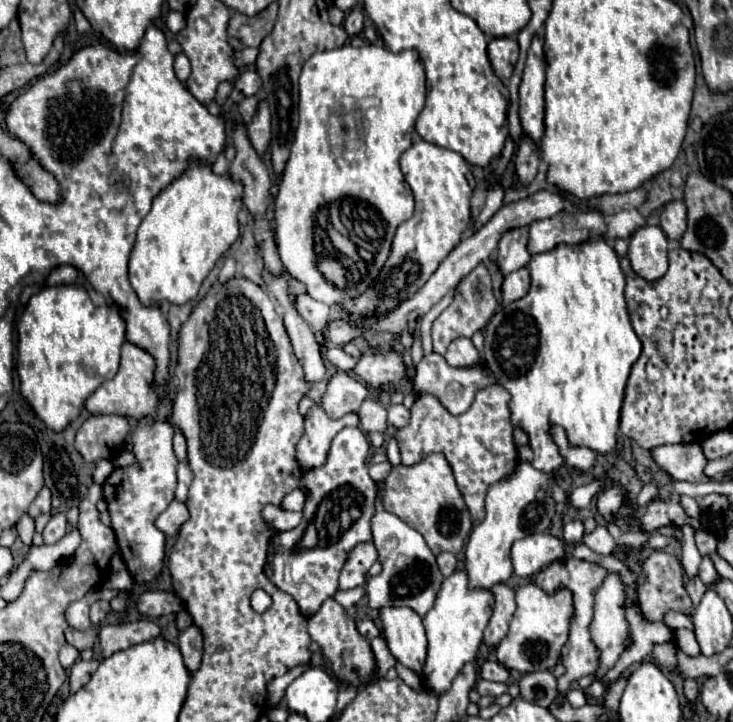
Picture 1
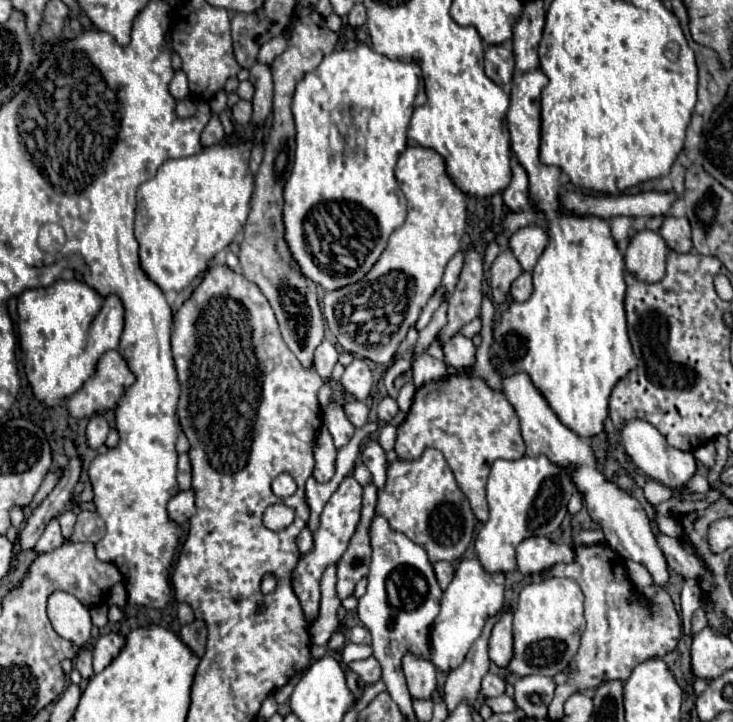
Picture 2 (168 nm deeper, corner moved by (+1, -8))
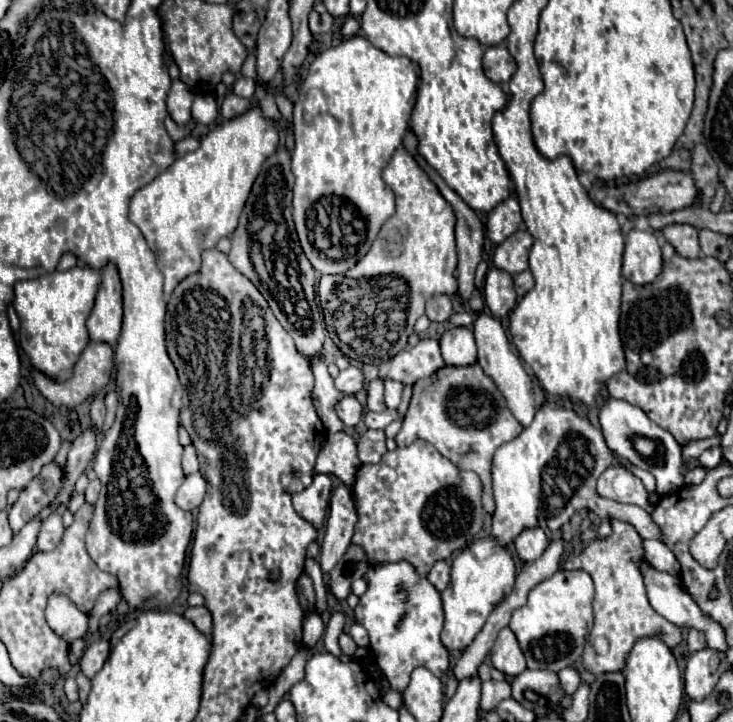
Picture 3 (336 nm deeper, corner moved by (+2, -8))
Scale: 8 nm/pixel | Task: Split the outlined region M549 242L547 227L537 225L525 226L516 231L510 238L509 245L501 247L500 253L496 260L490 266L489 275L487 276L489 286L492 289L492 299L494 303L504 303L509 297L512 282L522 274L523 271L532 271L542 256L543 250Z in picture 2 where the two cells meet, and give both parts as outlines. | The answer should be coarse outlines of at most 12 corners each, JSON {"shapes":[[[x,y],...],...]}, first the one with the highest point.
{"shapes":[[[525,226],[509,248],[532,271],[549,242],[547,227]],[[509,245],[501,247],[487,276],[494,303],[507,300],[522,272]]]}

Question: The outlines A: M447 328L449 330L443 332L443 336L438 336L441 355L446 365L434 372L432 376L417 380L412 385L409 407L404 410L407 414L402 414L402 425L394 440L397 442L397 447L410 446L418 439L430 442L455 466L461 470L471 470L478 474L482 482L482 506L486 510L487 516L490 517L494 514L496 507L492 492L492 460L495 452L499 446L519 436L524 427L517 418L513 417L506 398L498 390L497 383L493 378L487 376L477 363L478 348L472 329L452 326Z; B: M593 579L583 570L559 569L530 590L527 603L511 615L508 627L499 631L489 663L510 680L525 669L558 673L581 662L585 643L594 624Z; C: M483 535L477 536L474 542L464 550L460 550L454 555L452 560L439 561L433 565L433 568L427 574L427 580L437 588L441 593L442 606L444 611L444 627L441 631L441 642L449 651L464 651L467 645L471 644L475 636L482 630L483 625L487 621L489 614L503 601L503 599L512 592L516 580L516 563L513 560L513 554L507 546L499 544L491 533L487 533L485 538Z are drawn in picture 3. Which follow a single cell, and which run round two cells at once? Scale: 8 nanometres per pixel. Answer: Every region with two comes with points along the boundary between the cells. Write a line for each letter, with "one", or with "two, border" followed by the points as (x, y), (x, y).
A: two, border (476, 363), (461, 365), (446, 365)
B: two, border (508, 626), (518, 642), (527, 668)
C: two, border (450, 562), (449, 580), (442, 592)

